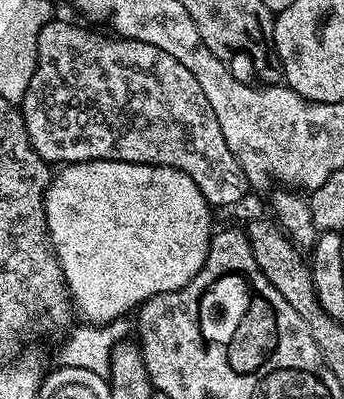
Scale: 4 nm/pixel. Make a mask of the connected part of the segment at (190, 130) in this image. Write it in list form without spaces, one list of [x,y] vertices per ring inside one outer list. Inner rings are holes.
[[[50,19],[39,31],[37,40],[37,66],[31,75],[31,83],[27,87],[25,97],[19,103],[21,117],[27,127],[27,135],[31,147],[46,163],[61,161],[60,163],[72,163],[75,161],[122,161],[123,163],[135,163],[136,165],[162,165],[183,171],[195,179],[201,194],[205,196],[210,206],[225,205],[231,207],[243,199],[243,195],[250,192],[251,186],[245,179],[245,173],[239,167],[235,155],[227,147],[227,139],[223,139],[223,131],[219,131],[219,119],[215,119],[215,111],[211,111],[211,103],[207,103],[207,95],[203,95],[203,87],[183,63],[171,59],[167,51],[159,51],[159,47],[151,47],[151,43],[139,43],[130,41],[127,37],[92,33],[89,29],[80,29],[69,21],[57,21]]]

